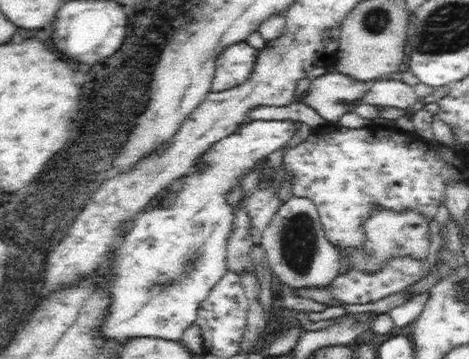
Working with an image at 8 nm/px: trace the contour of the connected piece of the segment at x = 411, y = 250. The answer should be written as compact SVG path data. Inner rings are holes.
M375 210L371 218L361 224L365 230L365 242L357 250L343 250L340 256L341 275L350 269L361 271L361 273L377 273L385 262L398 257L411 257L411 259L428 260L429 258L429 224L428 219L418 214L415 210L393 211Z

